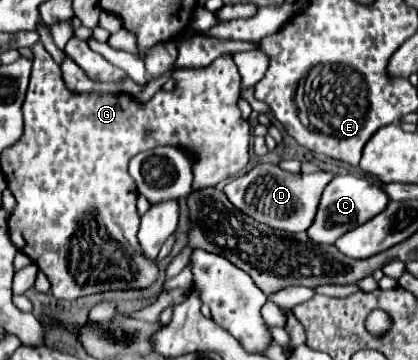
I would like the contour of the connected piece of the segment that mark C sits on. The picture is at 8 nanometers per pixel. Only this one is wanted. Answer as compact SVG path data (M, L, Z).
M355 176L333 178L321 196L317 216L315 216L313 224L309 226L307 234L313 242L335 244L335 240L341 238L345 232L349 232L349 230L357 228L359 224L365 224L367 220L377 216L387 206L387 202L389 202L389 196L381 188L369 184L363 178L355 178Z

